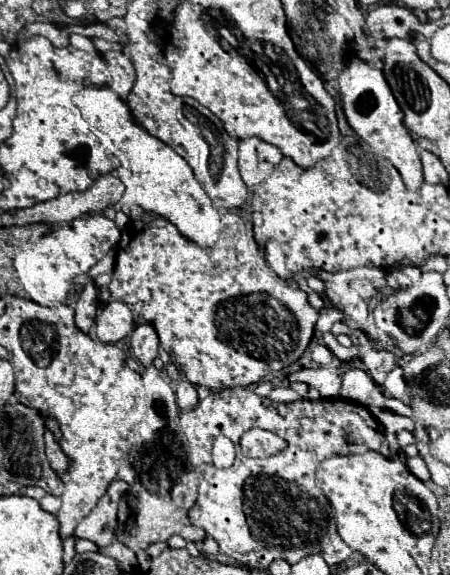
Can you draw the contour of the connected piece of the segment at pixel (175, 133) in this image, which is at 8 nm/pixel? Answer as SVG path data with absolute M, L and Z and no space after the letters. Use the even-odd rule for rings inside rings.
M130 92L128 106L140 126L168 144L192 166L198 182L202 182L202 188L216 206L238 208L250 198L250 188L244 184L238 172L238 150L232 138L226 134L222 122L208 108L190 98L156 92ZM186 122L192 122L192 132L186 130Z

